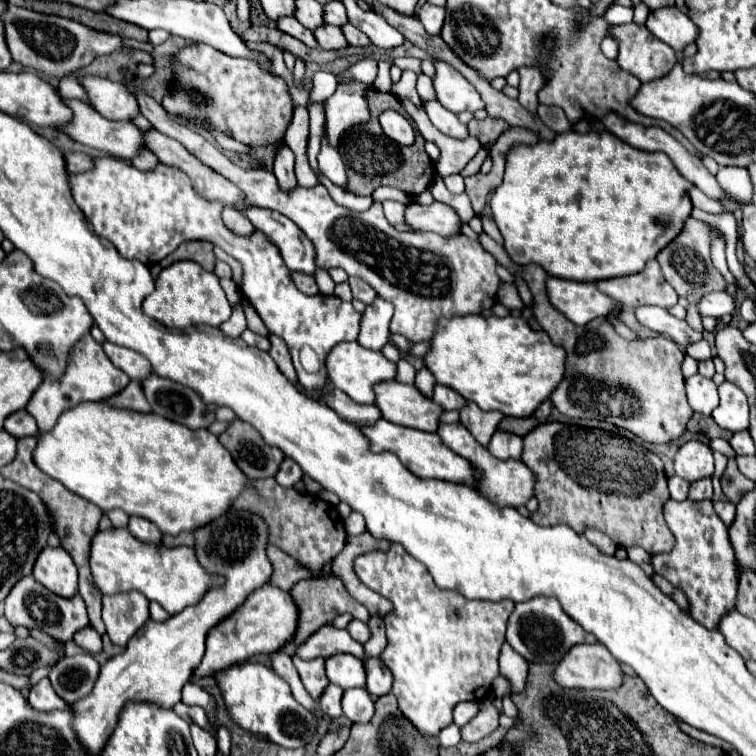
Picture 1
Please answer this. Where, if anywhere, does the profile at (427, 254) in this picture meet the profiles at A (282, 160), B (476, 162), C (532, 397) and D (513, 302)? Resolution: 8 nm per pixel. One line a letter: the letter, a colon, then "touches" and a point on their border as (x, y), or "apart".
A: touches (279, 184)
B: apart
C: touches (451, 318)
D: touches (497, 291)

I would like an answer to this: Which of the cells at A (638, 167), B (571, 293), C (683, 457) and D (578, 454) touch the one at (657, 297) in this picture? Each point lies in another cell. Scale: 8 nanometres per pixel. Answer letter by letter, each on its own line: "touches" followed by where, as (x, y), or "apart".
A: touches (625, 274)
B: touches (604, 293)
C: apart
D: apart

